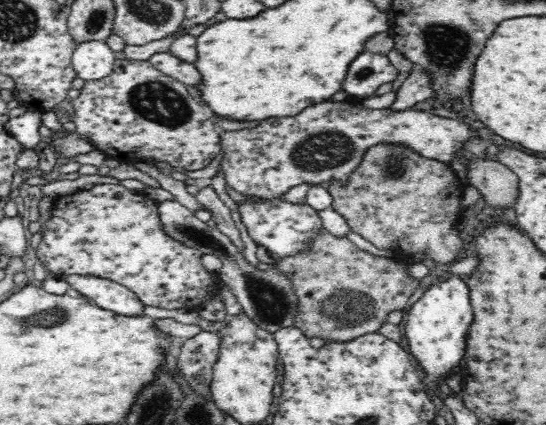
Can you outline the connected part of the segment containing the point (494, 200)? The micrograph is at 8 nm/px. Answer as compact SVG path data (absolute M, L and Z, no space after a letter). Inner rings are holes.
M470 158L466 162L468 184L483 195L488 209L515 205L518 197L518 176L504 164L484 158Z

